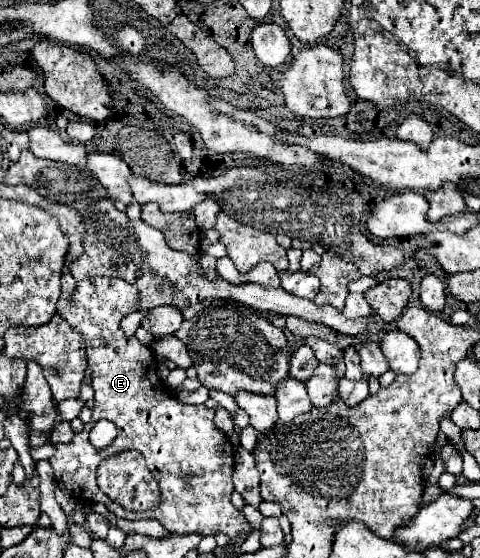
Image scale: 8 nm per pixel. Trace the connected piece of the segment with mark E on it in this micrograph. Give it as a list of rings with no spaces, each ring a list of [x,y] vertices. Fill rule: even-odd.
[[[84,278],[82,282],[76,284],[76,290],[72,292],[72,298],[64,298],[60,296],[56,308],[58,314],[72,326],[78,328],[84,338],[86,338],[86,350],[88,350],[88,366],[92,370],[92,388],[94,388],[94,408],[92,408],[92,422],[84,424],[84,430],[74,434],[74,438],[68,444],[56,444],[56,452],[54,456],[48,460],[52,470],[54,470],[54,478],[58,484],[62,484],[66,490],[70,490],[74,494],[74,498],[78,502],[102,502],[112,514],[116,514],[118,518],[126,518],[126,520],[142,520],[142,518],[154,518],[158,520],[168,532],[172,534],[190,534],[190,532],[202,532],[204,536],[208,534],[226,534],[228,538],[234,538],[238,534],[248,536],[252,532],[250,524],[246,522],[244,514],[238,512],[234,508],[234,504],[230,502],[230,494],[234,490],[232,484],[232,468],[234,468],[234,448],[228,440],[228,436],[220,430],[216,430],[214,426],[214,410],[206,408],[204,404],[184,404],[178,402],[174,394],[170,394],[164,386],[164,382],[158,376],[158,368],[156,368],[156,358],[154,352],[140,344],[136,336],[126,336],[120,328],[120,320],[130,314],[136,312],[140,306],[140,294],[138,288],[134,288],[134,284],[128,284],[126,280],[120,278]],[[106,418],[110,422],[114,422],[118,436],[114,438],[114,442],[104,448],[98,450],[90,444],[88,440],[88,432],[92,430],[92,426],[100,420]],[[120,450],[138,450],[144,454],[146,458],[146,466],[150,468],[150,472],[154,474],[154,478],[158,480],[160,486],[160,504],[156,508],[150,508],[146,512],[130,512],[126,508],[122,508],[120,504],[114,504],[96,484],[96,466],[100,464],[100,460],[120,452]]]

